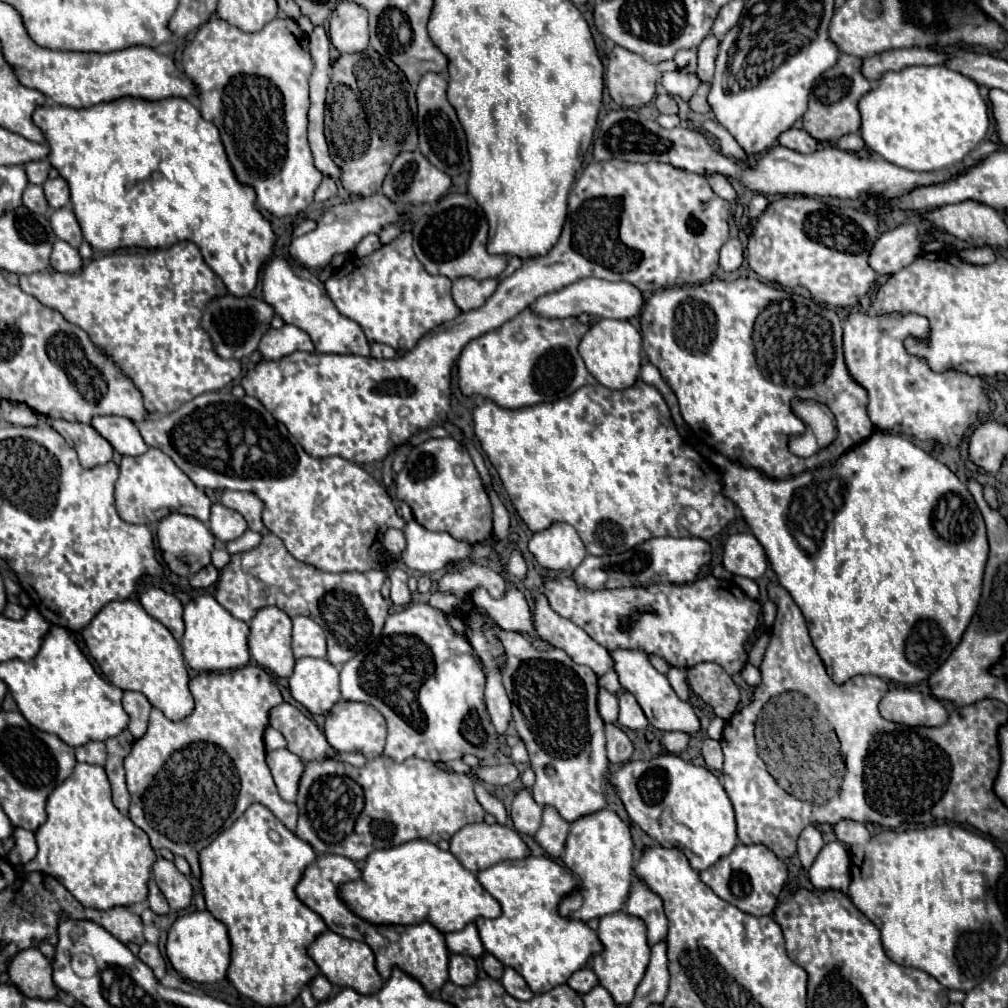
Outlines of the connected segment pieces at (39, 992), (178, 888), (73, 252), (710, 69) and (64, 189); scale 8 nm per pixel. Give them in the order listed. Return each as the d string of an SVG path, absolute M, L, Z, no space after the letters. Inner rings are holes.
M38 948L18 952L10 966L10 982L16 984L30 998L56 998L58 988L52 980L52 958L46 958Z
M160 856L152 866L152 878L158 884L158 888L162 890L162 894L166 896L172 910L178 912L178 910L184 910L190 906L192 886L186 880L186 876L182 872L178 872L174 862L168 862Z
M56 240L50 254L50 266L58 272L78 272L78 268L82 268L82 258L76 248Z
M708 34L700 46L698 46L698 78L702 82L710 82L712 76L714 76L714 62L716 62L716 56L718 56L718 38L714 34Z
M60 176L54 180L46 180L44 182L44 196L48 200L50 208L62 208L70 202L70 192L68 192L68 184L66 180L62 180Z

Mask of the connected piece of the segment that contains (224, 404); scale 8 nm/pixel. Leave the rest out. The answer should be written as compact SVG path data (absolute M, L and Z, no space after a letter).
M204 392L166 416L134 422L134 426L148 446L160 448L168 454L198 488L244 490L254 492L260 500L264 500L264 526L284 540L294 558L314 564L324 572L364 572L370 568L382 570L382 558L372 548L372 542L378 532L386 532L386 528L400 528L400 516L396 514L396 506L386 488L382 488L364 468L350 460L340 456L318 460L306 454L286 426L278 422L258 398L236 398L230 392Z

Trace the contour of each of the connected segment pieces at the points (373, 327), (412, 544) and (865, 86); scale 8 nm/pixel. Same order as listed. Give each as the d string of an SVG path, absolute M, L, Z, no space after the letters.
M402 232L394 242L382 246L380 250L376 250L370 256L364 258L350 258L348 262L344 262L344 266L340 266L336 270L336 274L332 274L326 280L326 292L332 298L334 306L338 308L338 312L354 322L358 322L368 338L368 342L380 342L380 344L388 344L398 352L408 352L412 350L418 340L422 336L426 336L432 328L454 320L462 310L454 304L452 294L450 294L452 282L446 276L432 276L424 270L424 266L418 262L414 250L412 250L412 234L410 232Z
M410 520L404 528L406 548L396 558L386 554L388 560L402 562L412 570L430 574L442 570L448 562L458 562L468 558L472 546L454 540L448 532L430 532L416 520Z
M842 54L838 64L826 70L810 92L810 104L802 116L802 128L818 142L834 142L846 134L860 132L860 112L858 102L864 94L872 90L872 84L862 76L862 58Z

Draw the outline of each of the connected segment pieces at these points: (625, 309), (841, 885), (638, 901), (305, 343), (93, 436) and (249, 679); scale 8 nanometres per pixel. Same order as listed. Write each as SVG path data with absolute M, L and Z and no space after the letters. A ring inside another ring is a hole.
M582 278L574 284L564 286L560 292L550 292L540 296L530 304L530 310L542 318L572 318L578 314L590 314L598 318L616 318L616 320L630 320L638 316L642 310L644 298L632 284L626 282L608 282L600 278Z
M842 842L826 844L808 870L810 882L818 890L846 892L850 884L850 858Z
M634 878L630 896L626 900L626 912L632 916L638 916L646 922L648 928L648 942L650 946L658 940L666 938L668 932L668 918L664 914L662 898L652 892L640 878Z
M284 324L280 330L268 330L258 346L262 360L280 360L296 350L304 350L310 354L316 352L310 336L290 324Z
M48 418L48 424L58 434L62 434L62 438L78 452L82 468L94 468L100 464L108 464L112 460L114 448L90 424L52 420L52 418Z
M244 666L240 670L226 672L202 672L190 680L190 692L196 700L196 708L184 720L172 722L162 714L162 710L152 708L148 732L134 742L132 752L124 760L124 768L128 792L132 796L130 820L148 834L154 850L168 848L172 854L184 856L192 868L192 876L200 878L200 850L206 848L220 832L230 828L230 824L240 818L250 804L264 804L290 830L296 830L298 806L294 802L284 802L278 796L274 778L266 764L262 736L268 726L268 712L284 702L270 674L258 666Z

